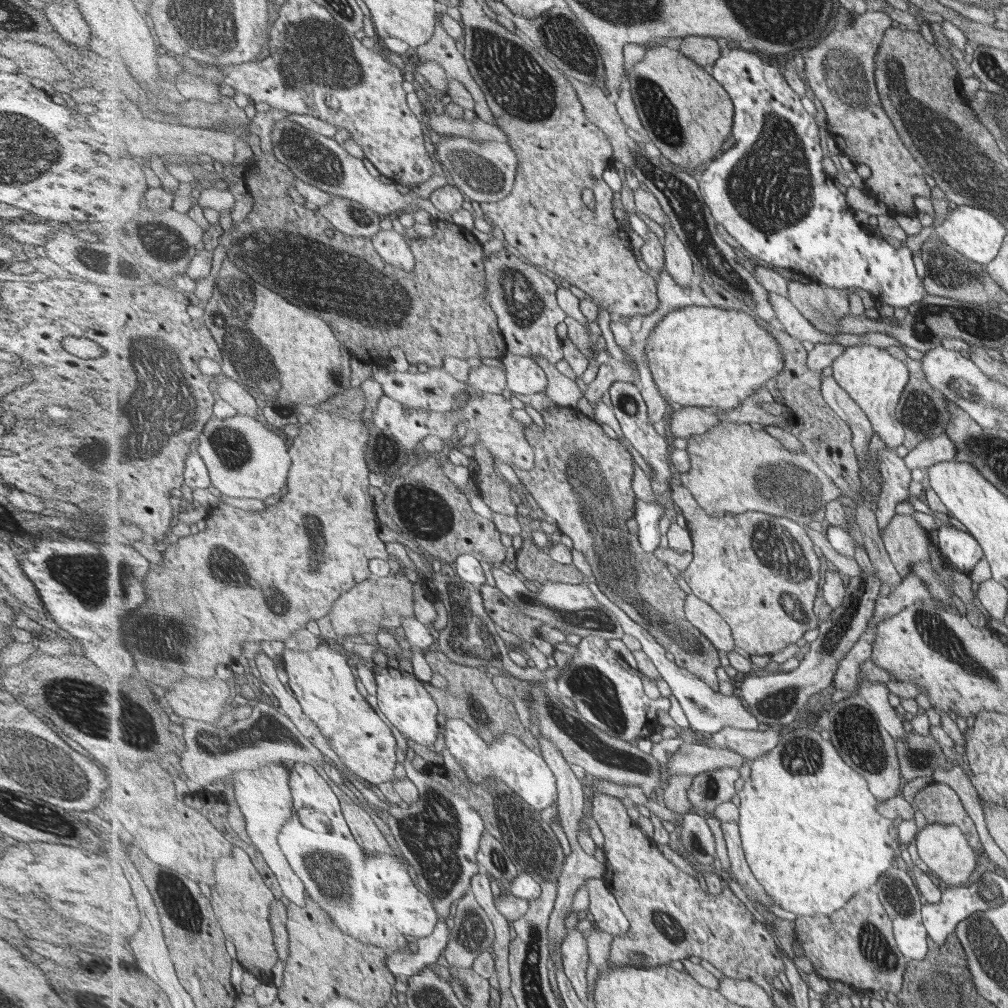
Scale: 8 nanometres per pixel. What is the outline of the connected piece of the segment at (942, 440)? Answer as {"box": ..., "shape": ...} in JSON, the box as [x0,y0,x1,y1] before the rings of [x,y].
{"box":[904,434,954,473],"shape":[[[947,434],[924,440],[904,457],[909,470],[920,469],[924,473],[930,466],[954,460],[953,439]]]}

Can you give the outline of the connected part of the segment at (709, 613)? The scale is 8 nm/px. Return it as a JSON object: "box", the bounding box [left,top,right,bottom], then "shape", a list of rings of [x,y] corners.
{"box":[685,593,736,652],"shape":[[[689,593],[685,600],[685,618],[695,628],[708,636],[710,641],[723,652],[735,650],[736,638],[731,632],[731,626],[709,603],[697,598],[696,594]]]}

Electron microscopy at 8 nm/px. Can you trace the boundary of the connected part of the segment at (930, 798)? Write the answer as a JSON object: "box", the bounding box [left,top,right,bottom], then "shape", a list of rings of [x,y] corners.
{"box":[914,781,984,857],"shape":[[[933,781],[915,794],[914,800],[928,824],[956,825],[972,846],[973,852],[984,857],[973,822],[965,813],[952,785]]]}

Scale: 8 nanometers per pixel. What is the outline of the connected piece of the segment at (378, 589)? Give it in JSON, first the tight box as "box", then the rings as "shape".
{"box":[328,572,415,641],"shape":[[[400,572],[388,574],[386,577],[372,576],[341,596],[333,612],[328,612],[328,615],[330,625],[339,641],[342,637],[363,637],[365,632],[381,632],[387,628],[401,630],[404,620],[415,616],[413,582]]]}

